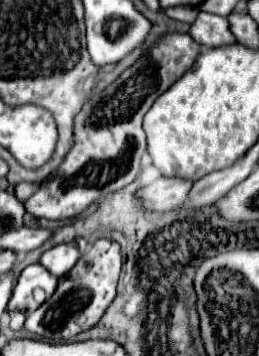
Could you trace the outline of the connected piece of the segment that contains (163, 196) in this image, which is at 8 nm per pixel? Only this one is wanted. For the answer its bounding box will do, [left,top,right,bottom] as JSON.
[139,177,193,211]

